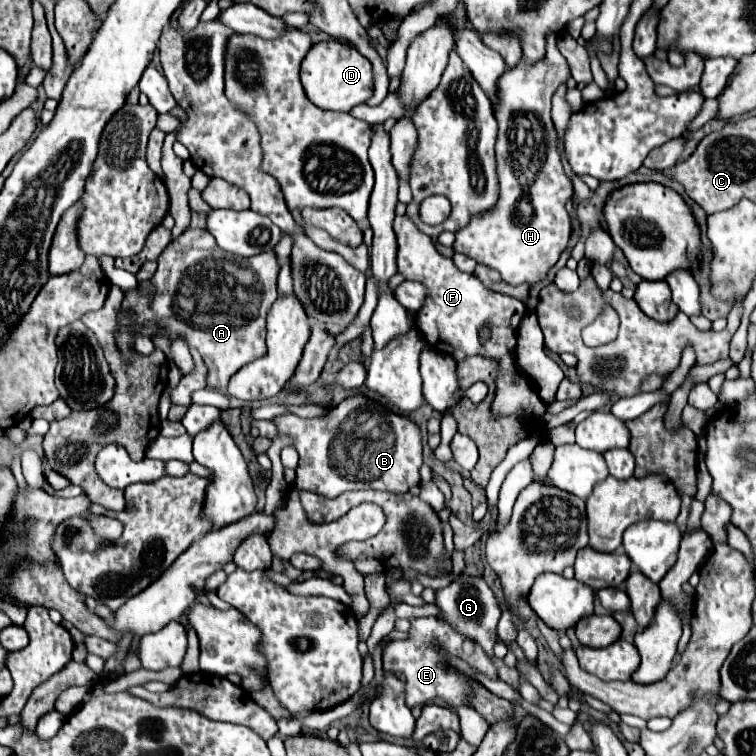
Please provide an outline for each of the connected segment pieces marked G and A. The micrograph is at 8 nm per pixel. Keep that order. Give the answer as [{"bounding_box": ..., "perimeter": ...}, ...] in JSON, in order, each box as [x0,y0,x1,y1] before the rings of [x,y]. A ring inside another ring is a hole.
[{"bounding_box":[436,574,518,690],"perimeter":[[[460,574],[458,578],[454,578],[446,588],[438,590],[438,598],[436,598],[438,608],[442,610],[442,618],[452,624],[456,630],[460,630],[462,634],[474,638],[484,650],[486,654],[494,660],[494,664],[498,666],[500,678],[504,682],[508,682],[514,690],[518,690],[518,672],[516,670],[508,670],[504,660],[496,658],[492,648],[494,648],[494,634],[496,634],[496,624],[500,620],[500,608],[496,606],[496,598],[494,592],[490,590],[490,586],[482,580],[482,576],[468,576],[468,574]]]},{"bounding_box":[116,230,278,392],"perimeter":[[[186,230],[180,238],[168,244],[168,248],[158,258],[158,270],[152,276],[152,284],[156,286],[154,296],[142,296],[138,290],[126,294],[120,318],[118,318],[118,334],[116,340],[124,354],[124,360],[130,358],[134,350],[134,332],[142,332],[152,338],[154,334],[168,334],[170,340],[176,336],[186,338],[190,348],[196,348],[208,368],[208,388],[226,392],[228,380],[246,364],[266,354],[266,314],[272,308],[276,294],[276,278],[278,278],[278,260],[276,254],[264,252],[252,258],[240,258],[236,254],[228,254],[216,246],[216,240],[208,230]]]}]

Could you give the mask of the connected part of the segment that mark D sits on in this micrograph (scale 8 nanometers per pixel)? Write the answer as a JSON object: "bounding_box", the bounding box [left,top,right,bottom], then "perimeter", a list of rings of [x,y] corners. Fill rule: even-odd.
{"bounding_box":[300,40,372,112],"perimeter":[[[340,40],[314,44],[302,60],[300,80],[308,100],[322,110],[348,112],[372,96],[372,64],[352,44]]]}

